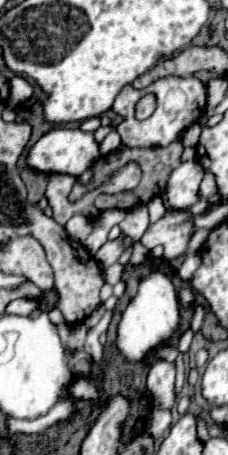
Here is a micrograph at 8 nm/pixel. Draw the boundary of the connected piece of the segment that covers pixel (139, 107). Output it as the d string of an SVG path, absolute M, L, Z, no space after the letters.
M149 93L143 99L139 99L139 103L135 105L135 117L137 119L147 119L155 113L155 109L157 109L157 99L155 99L153 93Z

